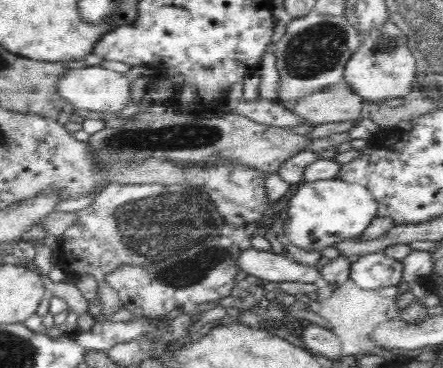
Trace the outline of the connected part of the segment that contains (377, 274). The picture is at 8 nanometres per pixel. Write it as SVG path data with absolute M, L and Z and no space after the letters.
M369 253L356 260L350 278L365 290L377 290L399 285L405 268L403 261L381 253Z

